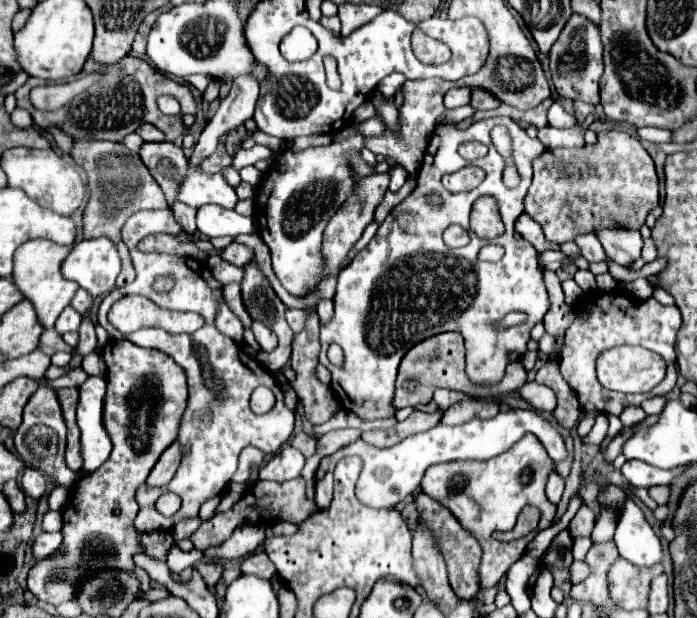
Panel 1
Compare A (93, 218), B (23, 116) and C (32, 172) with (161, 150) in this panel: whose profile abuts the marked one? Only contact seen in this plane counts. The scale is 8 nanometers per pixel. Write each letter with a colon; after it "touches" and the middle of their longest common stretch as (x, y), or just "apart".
A: touches (148, 170)
B: apart
C: apart

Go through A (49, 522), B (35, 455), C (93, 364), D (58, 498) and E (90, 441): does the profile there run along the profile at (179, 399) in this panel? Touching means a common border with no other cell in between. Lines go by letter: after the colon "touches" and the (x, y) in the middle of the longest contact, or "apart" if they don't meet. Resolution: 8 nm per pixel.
A: touches (62, 520)
B: touches (74, 481)
C: touches (103, 362)
D: touches (67, 500)
E: touches (105, 430)

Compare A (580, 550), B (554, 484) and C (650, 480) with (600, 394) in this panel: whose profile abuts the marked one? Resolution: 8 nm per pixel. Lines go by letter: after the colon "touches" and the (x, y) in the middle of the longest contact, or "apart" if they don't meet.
A: apart
B: apart
C: apart

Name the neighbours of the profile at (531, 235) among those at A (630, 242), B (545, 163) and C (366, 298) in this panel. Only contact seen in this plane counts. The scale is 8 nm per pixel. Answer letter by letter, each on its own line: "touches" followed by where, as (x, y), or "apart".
A: apart
B: touches (541, 228)
C: touches (531, 244)

